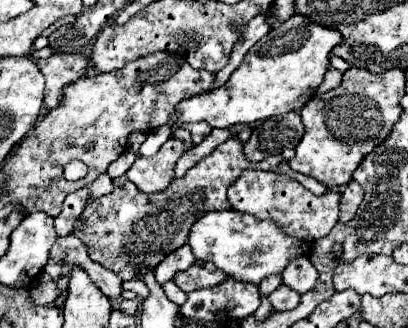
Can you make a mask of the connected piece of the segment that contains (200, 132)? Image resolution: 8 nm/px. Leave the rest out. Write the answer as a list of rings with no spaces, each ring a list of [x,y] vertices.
[[[196,122],[191,124],[175,123],[171,127],[171,130],[173,132],[178,128],[188,128],[188,130],[192,132],[192,142],[194,142],[194,144],[200,144],[200,142],[210,134],[210,128],[208,128],[208,124],[206,124],[206,122]]]

